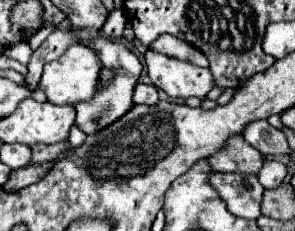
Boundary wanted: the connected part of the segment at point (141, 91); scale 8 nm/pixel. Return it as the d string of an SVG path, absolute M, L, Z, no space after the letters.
M138 84L134 90L134 104L156 104L158 102L158 90L154 86Z

